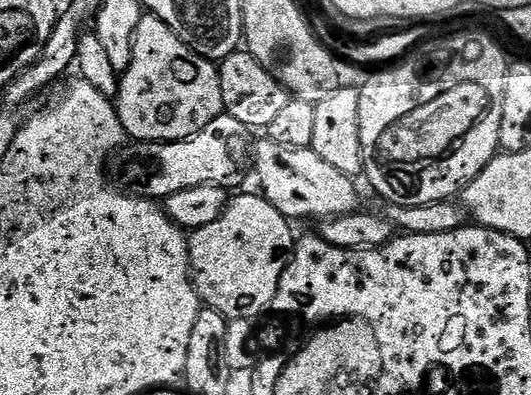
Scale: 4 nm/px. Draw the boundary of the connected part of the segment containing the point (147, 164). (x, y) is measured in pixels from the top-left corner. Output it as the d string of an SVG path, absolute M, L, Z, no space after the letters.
M219 114L215 121L208 123L199 133L186 139L172 141L133 141L128 145L118 146L109 156L107 179L122 195L132 195L134 199L151 199L164 201L171 193L179 193L182 189L195 189L195 185L219 185L226 189L234 189L245 178L250 178L251 164L255 159L254 132L243 121L235 121L235 117Z

